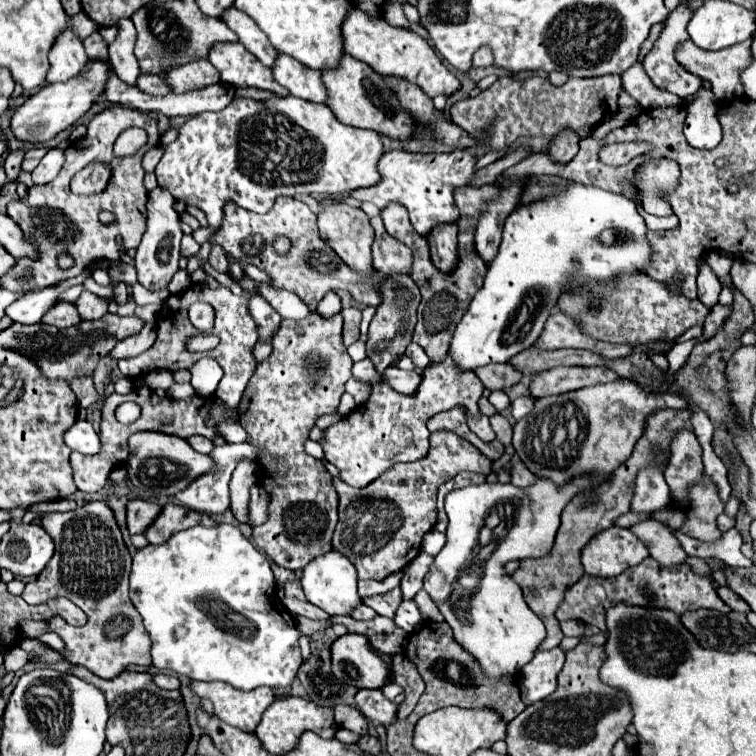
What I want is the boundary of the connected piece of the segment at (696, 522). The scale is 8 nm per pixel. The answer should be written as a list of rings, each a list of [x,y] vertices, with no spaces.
[[[704,476],[704,484],[696,484],[692,488],[692,508],[688,508],[688,520],[682,526],[682,532],[704,540],[716,542],[722,538],[722,532],[714,524],[714,518],[724,512],[724,504],[718,498],[718,490],[708,476]]]

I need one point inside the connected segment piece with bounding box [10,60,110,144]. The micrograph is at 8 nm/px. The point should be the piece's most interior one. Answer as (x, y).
(55, 107)

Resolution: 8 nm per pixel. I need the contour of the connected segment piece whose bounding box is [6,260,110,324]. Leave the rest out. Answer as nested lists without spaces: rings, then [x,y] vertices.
[[[100,260],[93,262],[91,267],[87,267],[83,270],[82,274],[75,278],[68,278],[68,280],[60,280],[52,286],[46,286],[42,290],[36,290],[36,292],[28,292],[24,294],[22,298],[18,298],[16,302],[12,302],[8,308],[6,308],[6,316],[10,316],[14,322],[22,322],[22,324],[36,324],[42,320],[42,316],[54,308],[58,304],[58,298],[60,294],[64,294],[68,288],[72,286],[82,284],[84,280],[90,276],[89,271],[93,271],[95,268],[108,268],[108,260]]]

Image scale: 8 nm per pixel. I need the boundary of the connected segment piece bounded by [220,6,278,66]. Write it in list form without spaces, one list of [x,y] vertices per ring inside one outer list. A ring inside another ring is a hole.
[[[232,6],[226,8],[220,18],[226,22],[230,30],[236,32],[238,40],[250,54],[254,54],[264,66],[272,66],[278,52],[274,50],[274,46],[270,46],[270,42],[266,40],[266,36],[260,32],[260,28],[254,24],[250,16],[246,16],[242,10]]]

